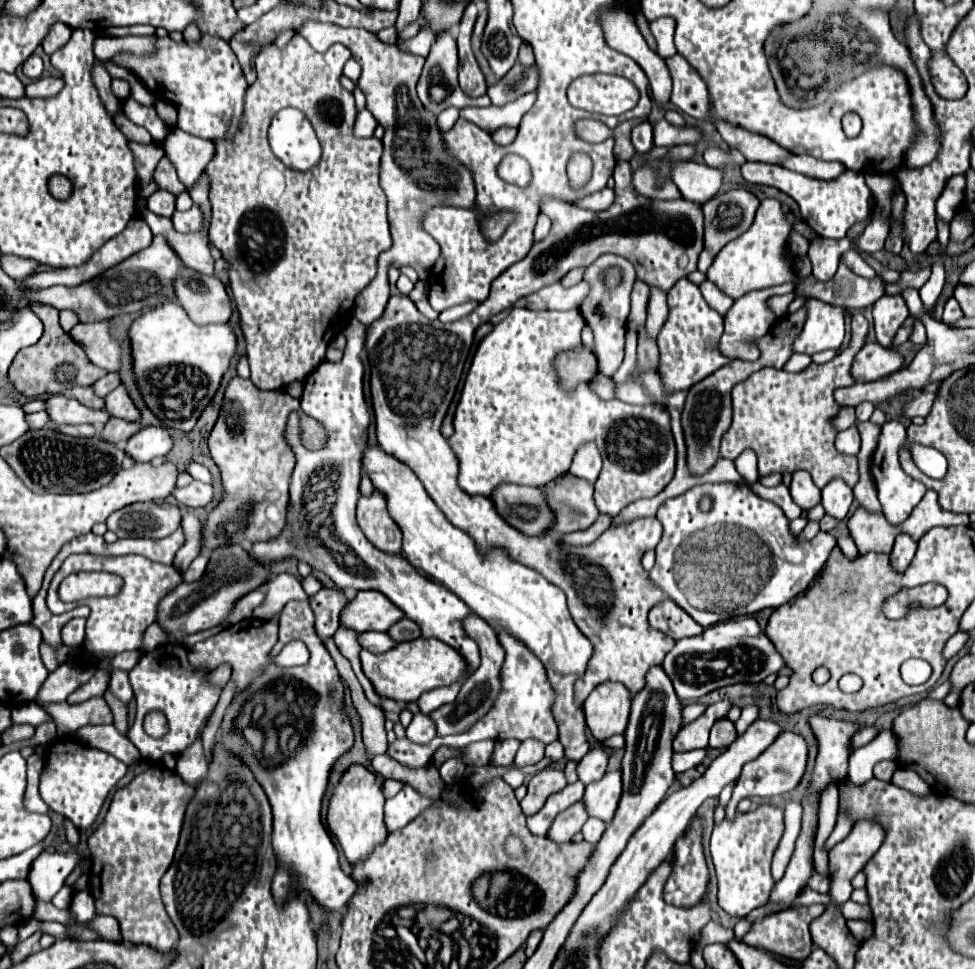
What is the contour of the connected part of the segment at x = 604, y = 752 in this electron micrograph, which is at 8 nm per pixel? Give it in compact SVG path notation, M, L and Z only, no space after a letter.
M594 744L594 748L578 762L578 778L584 784L600 780L608 766L608 748L604 744Z

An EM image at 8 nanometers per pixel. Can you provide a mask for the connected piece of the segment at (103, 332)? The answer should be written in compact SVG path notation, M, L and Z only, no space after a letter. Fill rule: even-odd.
M110 322L78 324L72 332L74 340L84 346L84 352L92 362L108 372L118 372L122 366L122 346L110 332ZM82 326L82 330L80 330Z

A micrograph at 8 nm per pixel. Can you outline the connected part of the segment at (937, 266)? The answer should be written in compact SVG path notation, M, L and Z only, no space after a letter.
M941 251L938 255L939 259L936 260L932 265L932 273L930 278L919 290L919 295L923 305L931 311L931 314L934 313L934 306L943 290L945 283L945 269L940 260L944 256L944 252Z

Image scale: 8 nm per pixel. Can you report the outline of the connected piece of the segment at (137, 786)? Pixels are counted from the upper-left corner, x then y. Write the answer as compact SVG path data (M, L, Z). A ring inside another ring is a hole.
M152 764L146 774L136 776L128 786L120 788L110 804L110 810L98 830L88 838L88 846L92 852L92 868L90 868L90 894L96 900L98 914L112 914L120 922L122 940L128 944L150 944L160 952L170 952L178 944L178 930L168 918L162 898L160 898L160 878L168 870L174 860L176 844L182 830L182 818L186 814L186 806L194 796L194 788L190 788L178 774L164 768L162 764Z

